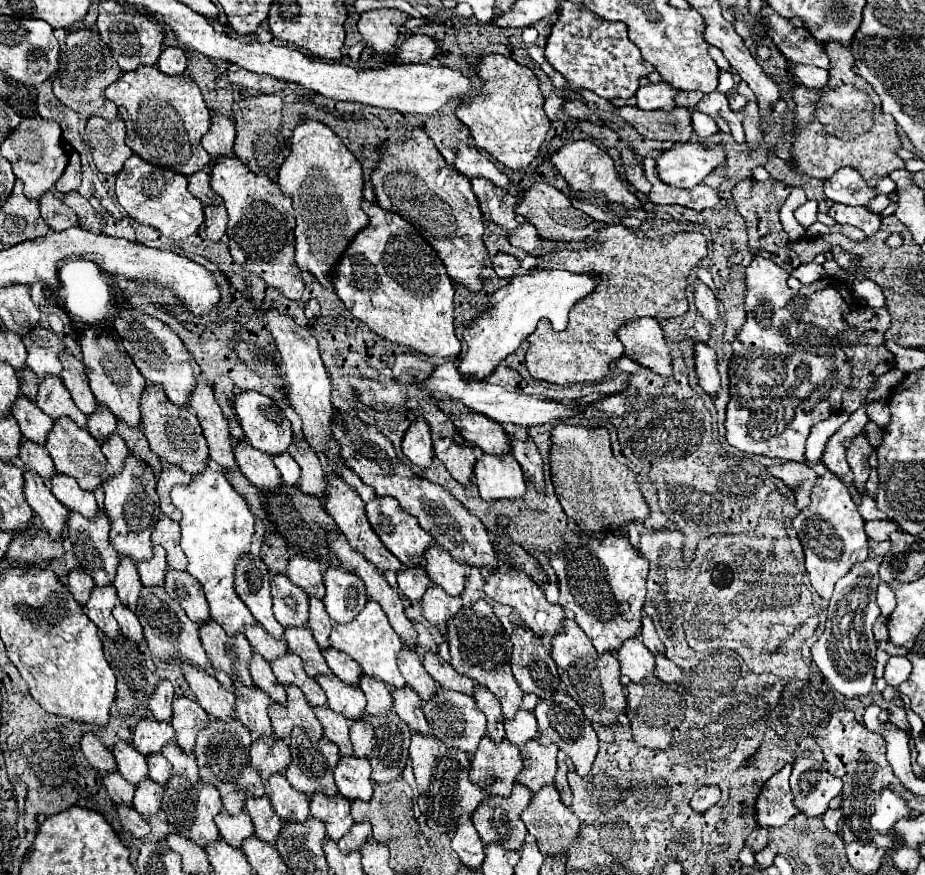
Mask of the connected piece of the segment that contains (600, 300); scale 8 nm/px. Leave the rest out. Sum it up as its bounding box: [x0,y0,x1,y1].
[526,224,708,384]

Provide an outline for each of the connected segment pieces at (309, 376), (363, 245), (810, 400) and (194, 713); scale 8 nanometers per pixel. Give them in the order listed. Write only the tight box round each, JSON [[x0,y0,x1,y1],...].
[[262,310,344,476],[332,200,460,356],[726,258,856,462],[172,696,210,754]]

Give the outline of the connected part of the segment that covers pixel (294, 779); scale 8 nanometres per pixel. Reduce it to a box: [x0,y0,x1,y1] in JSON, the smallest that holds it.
[286,728,340,796]

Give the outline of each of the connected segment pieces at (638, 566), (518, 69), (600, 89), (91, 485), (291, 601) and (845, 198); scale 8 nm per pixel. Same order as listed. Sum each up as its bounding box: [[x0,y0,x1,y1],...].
[[550,534,648,654],[456,54,550,170],[544,2,654,100],[46,418,110,492],[272,574,308,628],[824,168,876,206]]

